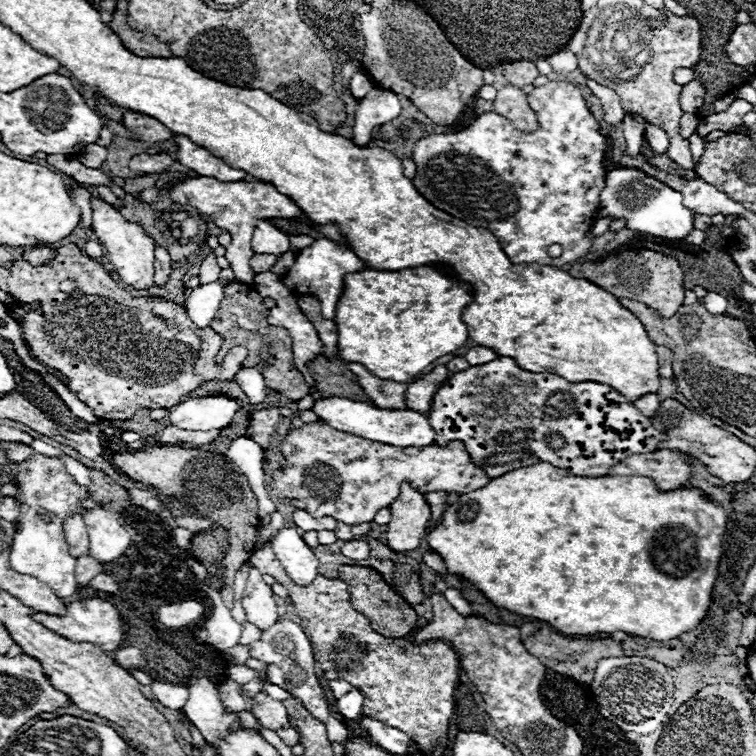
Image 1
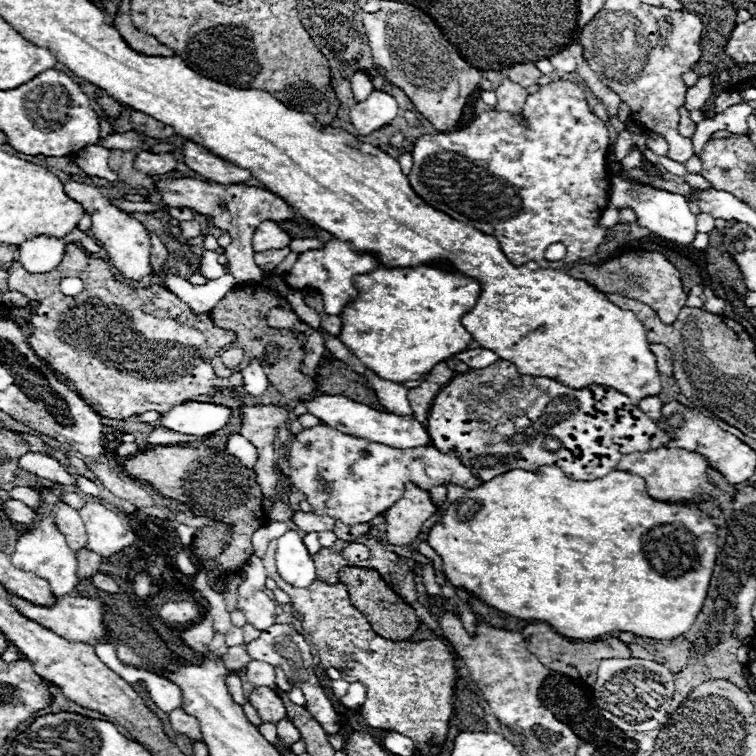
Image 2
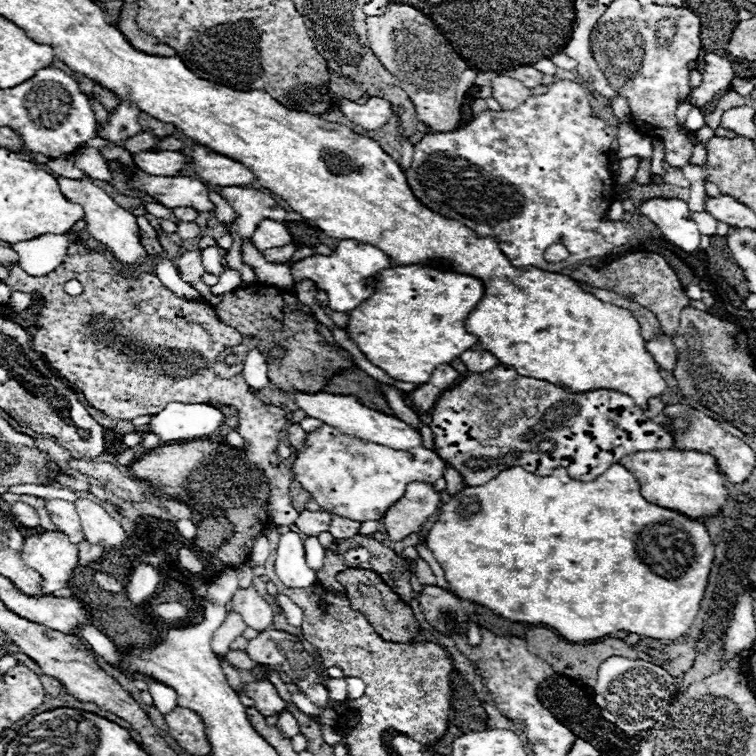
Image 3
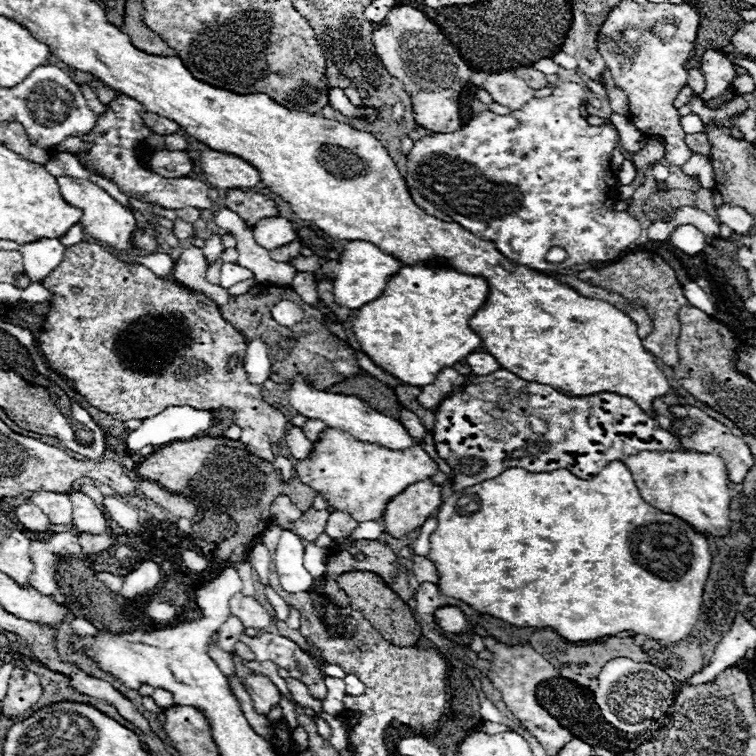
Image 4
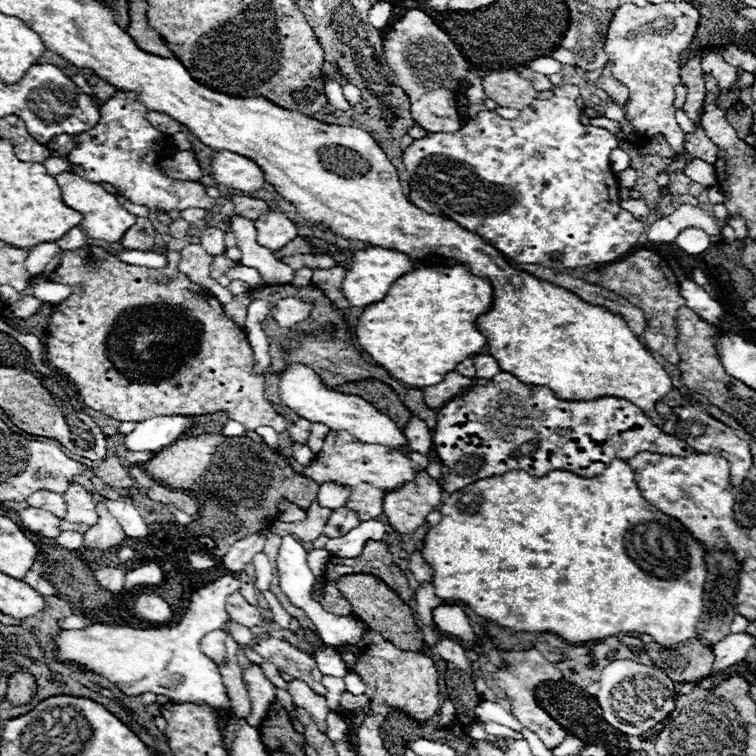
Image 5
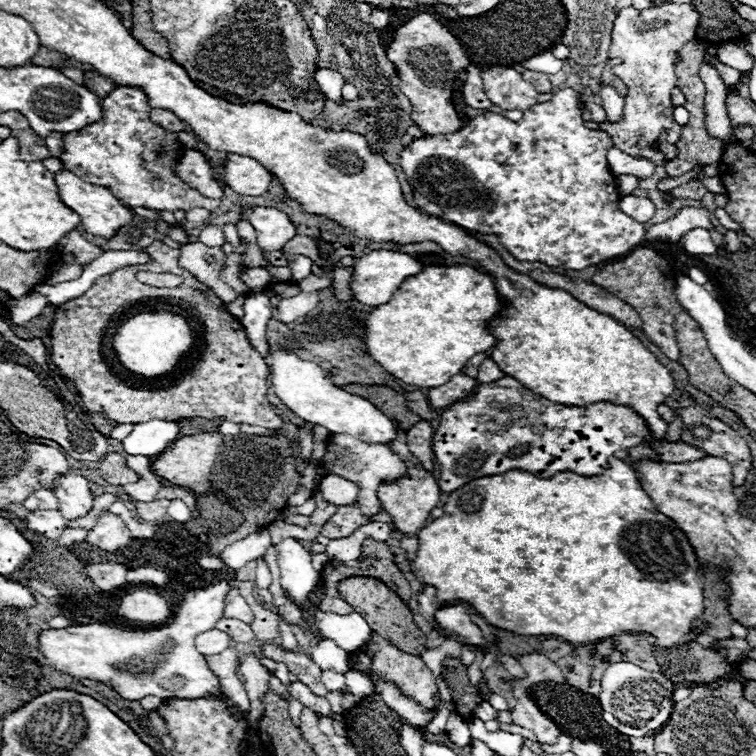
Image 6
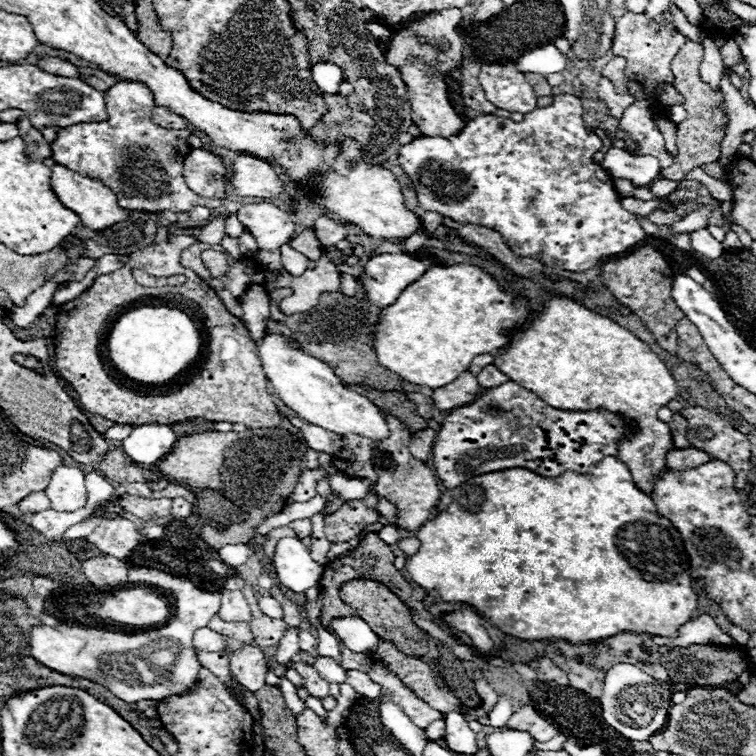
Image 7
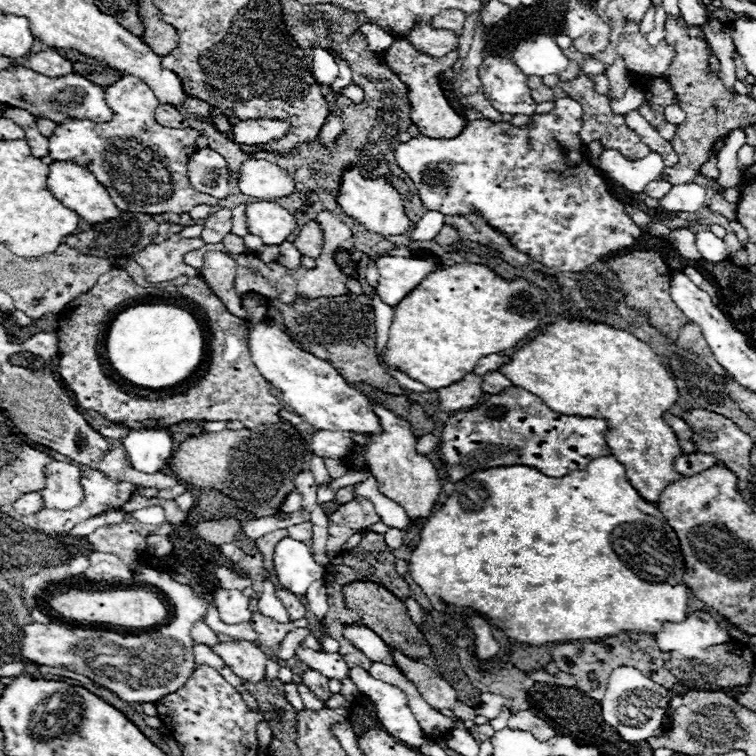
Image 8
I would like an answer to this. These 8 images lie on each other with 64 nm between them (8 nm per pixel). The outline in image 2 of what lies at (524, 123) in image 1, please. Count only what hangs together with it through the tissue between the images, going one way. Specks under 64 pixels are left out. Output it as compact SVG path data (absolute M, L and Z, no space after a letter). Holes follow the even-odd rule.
M504 80L498 88L496 88L496 110L500 112L510 112L510 114L522 114L522 104L528 98L528 92L520 86L514 84L510 80Z

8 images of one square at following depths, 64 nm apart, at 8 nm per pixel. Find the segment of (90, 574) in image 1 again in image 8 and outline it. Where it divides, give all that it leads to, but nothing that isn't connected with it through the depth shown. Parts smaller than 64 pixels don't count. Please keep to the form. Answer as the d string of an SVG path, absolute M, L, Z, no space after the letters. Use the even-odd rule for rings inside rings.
M130 522L108 524L108 526L102 526L102 528L96 528L86 538L94 546L94 550L114 552L126 564L132 564L136 560L136 554L146 548L144 536L140 536L136 532L134 524L130 524Z

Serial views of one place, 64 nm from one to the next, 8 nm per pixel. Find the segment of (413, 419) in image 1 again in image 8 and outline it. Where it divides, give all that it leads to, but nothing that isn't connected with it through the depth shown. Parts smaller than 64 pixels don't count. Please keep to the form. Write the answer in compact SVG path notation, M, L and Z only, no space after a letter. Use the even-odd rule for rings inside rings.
M262 320L258 326L250 326L246 324L248 328L248 344L250 344L250 352L252 352L252 360L254 364L258 366L260 374L274 386L282 392L282 400L298 414L302 416L308 424L312 424L314 428L320 428L320 430L340 430L340 432L358 432L358 434L366 434L366 436L372 436L372 434L380 434L382 432L382 426L380 426L380 420L378 416L374 414L374 408L372 408L372 402L356 392L354 388L348 386L346 380L342 380L342 376L336 372L334 366L330 366L326 360L320 360L316 356L312 356L310 352L304 352L300 348L296 348L296 344L292 342L292 338L280 330L272 320Z

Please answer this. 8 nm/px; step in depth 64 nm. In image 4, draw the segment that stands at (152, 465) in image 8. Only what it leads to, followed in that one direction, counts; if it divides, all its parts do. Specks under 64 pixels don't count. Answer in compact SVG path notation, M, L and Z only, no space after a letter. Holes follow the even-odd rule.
M170 406L158 416L146 418L140 428L126 436L126 446L130 450L140 450L146 444L164 446L176 440L196 438L200 432L210 430L214 424L212 410L198 410L190 406Z

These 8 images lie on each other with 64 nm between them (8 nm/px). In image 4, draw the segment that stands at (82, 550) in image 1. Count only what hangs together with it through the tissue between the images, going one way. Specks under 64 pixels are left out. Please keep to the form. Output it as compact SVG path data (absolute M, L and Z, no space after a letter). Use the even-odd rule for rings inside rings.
M36 492L30 502L38 504L38 508L42 508L42 512L46 512L46 516L50 516L50 520L54 524L70 524L70 532L74 536L80 536L80 530L74 526L72 520L72 502L66 494L54 494L54 492Z

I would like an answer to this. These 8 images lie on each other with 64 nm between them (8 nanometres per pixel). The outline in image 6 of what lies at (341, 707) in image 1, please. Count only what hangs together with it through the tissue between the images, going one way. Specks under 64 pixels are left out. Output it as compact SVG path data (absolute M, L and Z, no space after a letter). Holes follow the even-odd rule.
M348 670L346 672L346 686L352 694L356 696L370 696L374 694L374 684L370 678L366 678L362 672L358 670Z

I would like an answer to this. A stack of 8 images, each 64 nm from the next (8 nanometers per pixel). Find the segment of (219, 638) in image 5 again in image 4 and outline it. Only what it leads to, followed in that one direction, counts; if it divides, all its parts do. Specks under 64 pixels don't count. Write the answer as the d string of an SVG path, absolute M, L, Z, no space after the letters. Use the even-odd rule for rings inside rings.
M210 644L210 650L208 650L210 658L218 664L218 668L226 674L226 676L232 676L234 674L234 660L232 660L232 654L216 648L214 644Z

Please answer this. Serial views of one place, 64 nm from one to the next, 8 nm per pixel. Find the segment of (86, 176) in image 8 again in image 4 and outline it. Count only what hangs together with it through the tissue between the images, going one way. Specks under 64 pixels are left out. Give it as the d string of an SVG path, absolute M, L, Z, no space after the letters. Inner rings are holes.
M60 176L56 180L58 180L58 186L60 186L64 200L72 206L82 208L84 216L80 222L82 222L84 232L88 236L92 236L92 238L96 238L96 240L100 240L100 242L104 242L104 244L112 246L114 250L120 250L120 252L134 250L132 234L136 228L136 218L128 208L124 208L106 190L102 190L98 184L94 184L90 180L80 180L80 178L70 178L70 176Z

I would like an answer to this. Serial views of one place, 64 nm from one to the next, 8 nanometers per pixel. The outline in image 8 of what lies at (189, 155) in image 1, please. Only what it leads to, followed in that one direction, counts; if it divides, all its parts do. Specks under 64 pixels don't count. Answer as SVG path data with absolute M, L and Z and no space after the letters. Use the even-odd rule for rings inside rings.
M248 158L238 170L238 190L256 198L280 198L294 192L294 180L280 166L266 160Z

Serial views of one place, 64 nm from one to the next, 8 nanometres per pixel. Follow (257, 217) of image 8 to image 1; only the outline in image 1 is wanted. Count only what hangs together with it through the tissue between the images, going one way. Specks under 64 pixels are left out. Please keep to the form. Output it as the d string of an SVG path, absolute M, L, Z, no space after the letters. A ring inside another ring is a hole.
M266 220L256 224L250 244L252 244L254 254L276 254L276 256L280 256L280 254L290 250L288 236L282 230L278 230L276 226L268 224Z

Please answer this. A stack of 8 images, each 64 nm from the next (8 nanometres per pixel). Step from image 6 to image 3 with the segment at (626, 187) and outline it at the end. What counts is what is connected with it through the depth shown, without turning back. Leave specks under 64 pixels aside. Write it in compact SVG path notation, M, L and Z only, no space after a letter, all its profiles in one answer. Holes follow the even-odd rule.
M632 156L632 158L624 158L624 160L620 160L620 168L618 168L616 182L618 182L618 184L626 184L630 178L634 178L636 170L638 170L638 156Z

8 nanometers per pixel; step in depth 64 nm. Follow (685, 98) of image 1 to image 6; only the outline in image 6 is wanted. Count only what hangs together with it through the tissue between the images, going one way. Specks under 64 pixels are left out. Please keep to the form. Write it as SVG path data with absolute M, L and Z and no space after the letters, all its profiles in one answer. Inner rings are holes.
M718 58L710 60L710 64L718 70L718 74L720 74L722 82L724 82L726 86L734 86L734 84L738 84L738 82L740 82L740 76L742 76L742 74L740 74L736 68L730 68L730 66L722 64Z

